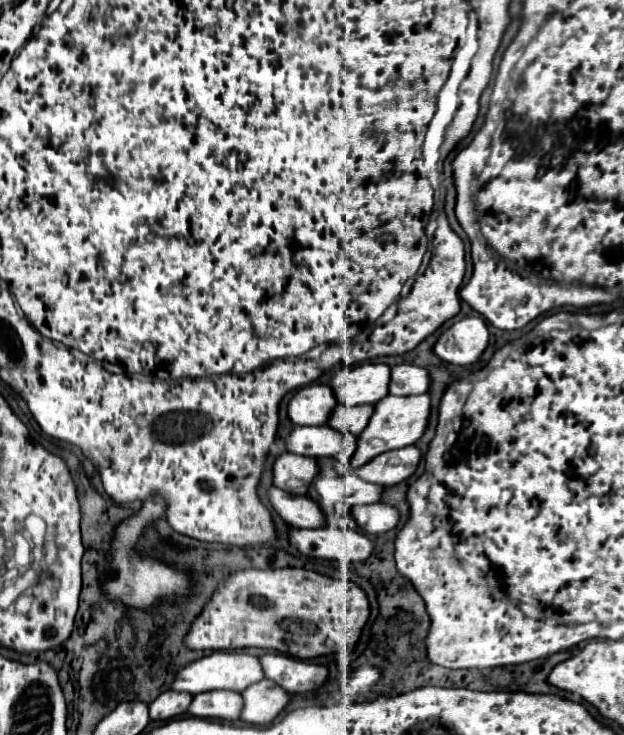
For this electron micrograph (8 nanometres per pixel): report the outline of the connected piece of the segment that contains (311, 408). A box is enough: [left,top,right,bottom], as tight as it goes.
[288,385,336,425]

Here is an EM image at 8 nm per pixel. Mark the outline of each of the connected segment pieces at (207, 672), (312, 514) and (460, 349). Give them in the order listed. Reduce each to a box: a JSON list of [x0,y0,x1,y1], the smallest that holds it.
[[172,651,264,695],[268,487,324,527],[434,317,488,365]]

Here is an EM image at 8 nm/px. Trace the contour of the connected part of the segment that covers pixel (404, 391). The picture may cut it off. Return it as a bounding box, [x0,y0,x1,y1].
[388,365,430,395]

